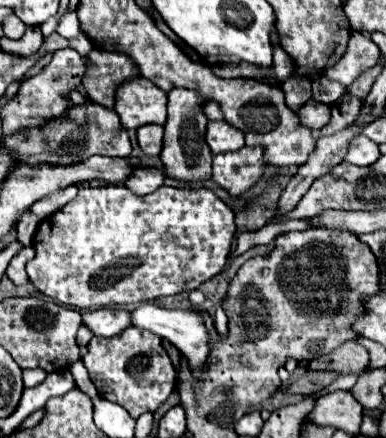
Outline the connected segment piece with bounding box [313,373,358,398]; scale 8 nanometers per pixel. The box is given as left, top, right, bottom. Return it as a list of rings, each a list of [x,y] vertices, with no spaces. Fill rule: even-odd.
[[[346,374],[340,376],[335,382],[329,385],[327,388],[313,394],[313,396],[319,398],[325,394],[334,392],[335,390],[351,390],[358,380],[358,374]]]

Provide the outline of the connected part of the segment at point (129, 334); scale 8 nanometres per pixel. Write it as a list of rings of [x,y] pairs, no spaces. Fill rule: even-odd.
[[[129,326],[125,328],[125,332],[113,338],[93,336],[81,360],[89,370],[91,382],[95,384],[99,394],[105,400],[123,406],[133,418],[139,418],[145,412],[155,412],[175,390],[177,374],[171,358],[161,346],[161,338],[147,330]]]

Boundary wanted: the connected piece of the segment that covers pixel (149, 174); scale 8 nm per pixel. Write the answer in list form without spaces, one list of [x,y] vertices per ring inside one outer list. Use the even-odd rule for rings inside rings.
[[[141,168],[135,174],[137,176],[133,176],[125,186],[129,190],[133,190],[137,196],[155,192],[163,184],[163,178],[165,178],[165,174],[161,170],[157,170],[157,168]]]

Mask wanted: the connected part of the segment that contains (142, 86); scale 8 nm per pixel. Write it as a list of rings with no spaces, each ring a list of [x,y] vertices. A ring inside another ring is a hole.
[[[133,78],[117,90],[115,112],[125,128],[141,128],[145,124],[165,124],[167,120],[167,94],[153,82]]]

